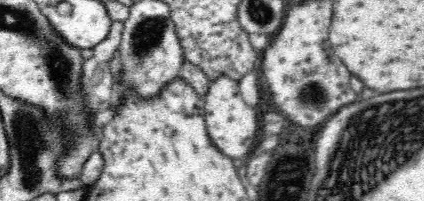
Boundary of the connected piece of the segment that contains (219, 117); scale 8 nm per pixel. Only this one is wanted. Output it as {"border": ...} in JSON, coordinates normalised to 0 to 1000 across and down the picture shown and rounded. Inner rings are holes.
{"border":[[[514,373],[512,393],[495,403],[491,453],[479,488],[483,493],[483,617],[498,711],[535,781],[578,796],[604,721],[608,572],[599,532],[578,517],[561,403],[550,403],[535,373]]]}

